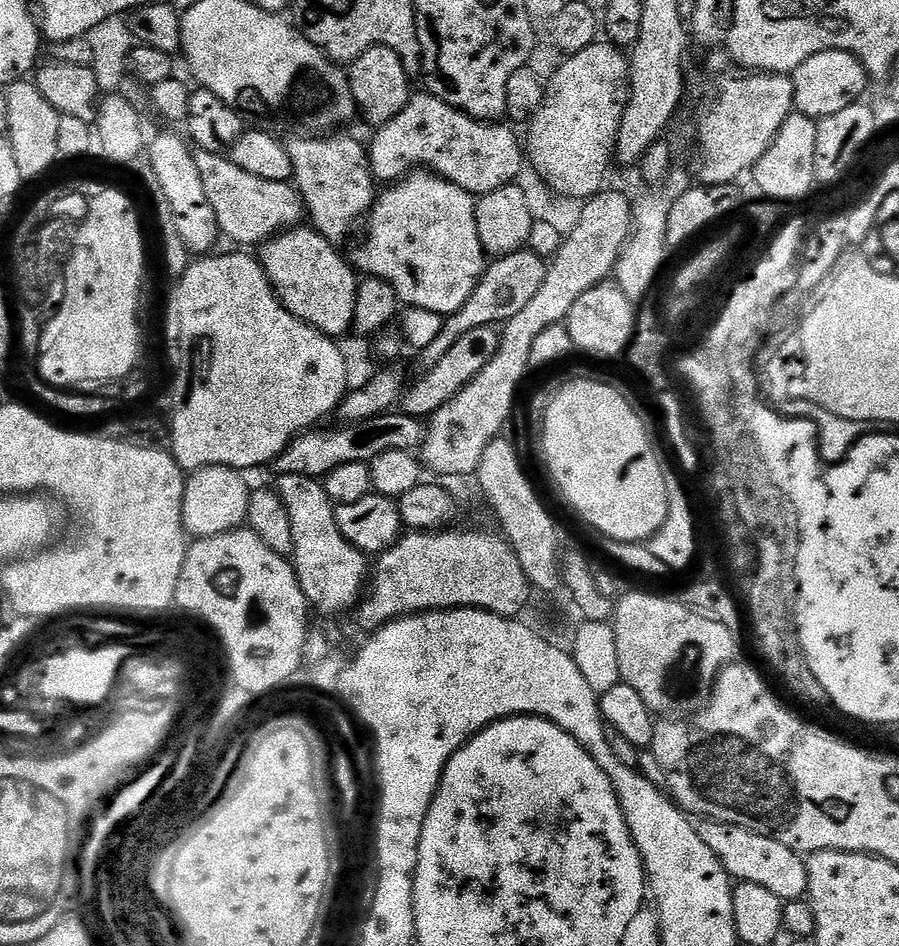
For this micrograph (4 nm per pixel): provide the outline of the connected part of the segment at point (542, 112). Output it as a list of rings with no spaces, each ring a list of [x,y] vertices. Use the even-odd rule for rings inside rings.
[[[597,42],[586,46],[586,50],[571,53],[571,55],[561,63],[552,78],[547,81],[542,106],[532,115],[532,119],[526,128],[526,131],[528,131],[528,140],[526,136],[526,160],[530,165],[531,171],[536,172],[558,195],[585,201],[590,199],[591,196],[596,195],[597,192],[605,187],[606,177],[613,167],[611,164],[614,164],[614,157],[616,155],[618,126],[622,126],[622,114],[628,105],[628,62],[629,57],[625,55],[621,49],[617,48],[615,44],[611,42]]]

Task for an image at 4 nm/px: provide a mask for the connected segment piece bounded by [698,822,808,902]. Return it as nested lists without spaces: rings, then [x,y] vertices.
[[[704,822],[698,831],[702,842],[714,850],[714,858],[722,862],[722,866],[733,881],[745,884],[754,882],[754,886],[762,886],[770,890],[782,901],[803,900],[808,895],[808,865],[805,857],[790,846],[782,846],[782,842],[774,842],[774,838],[766,838],[762,834],[754,834],[742,826]]]

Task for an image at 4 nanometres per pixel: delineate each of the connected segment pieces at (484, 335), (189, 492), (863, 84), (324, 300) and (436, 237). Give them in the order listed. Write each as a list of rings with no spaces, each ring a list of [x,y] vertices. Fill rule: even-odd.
[[[495,327],[479,328],[470,330],[470,334],[466,334],[458,342],[454,342],[454,350],[450,350],[450,354],[446,354],[446,358],[442,358],[442,362],[427,369],[423,373],[425,376],[416,385],[413,383],[405,391],[402,397],[403,412],[408,416],[430,418],[435,412],[442,410],[442,406],[446,406],[446,402],[450,402],[450,398],[457,396],[494,358],[494,354],[500,349],[501,337],[501,333]]]
[[[206,466],[191,473],[184,482],[182,518],[184,531],[189,537],[226,534],[241,527],[247,521],[252,492],[244,481],[243,471],[226,466]]]
[[[826,50],[822,54],[814,54],[814,58],[806,58],[806,62],[802,62],[802,66],[798,66],[798,70],[790,75],[794,82],[795,111],[817,122],[857,103],[870,83],[869,74],[860,59],[842,50]]]
[[[297,226],[272,237],[259,249],[258,259],[284,309],[294,318],[333,338],[353,331],[361,281],[351,263],[340,257],[341,249],[322,238],[311,226]]]
[[[413,170],[403,180],[385,188],[388,189],[377,195],[372,211],[366,217],[368,233],[364,236],[364,245],[356,252],[355,267],[365,277],[376,276],[390,282],[401,305],[434,310],[434,314],[445,318],[455,316],[480,285],[486,267],[486,253],[478,238],[477,197],[462,190],[462,186],[454,186],[454,182],[443,180],[435,172],[427,170]]]

